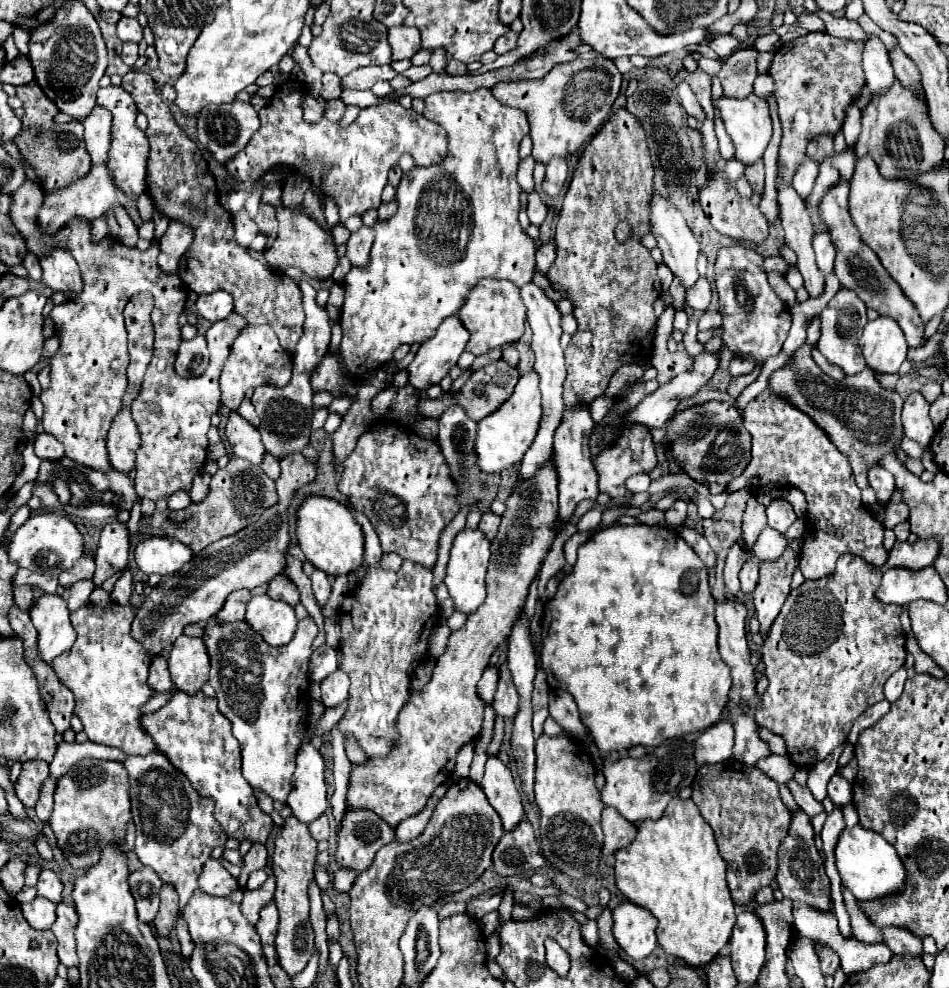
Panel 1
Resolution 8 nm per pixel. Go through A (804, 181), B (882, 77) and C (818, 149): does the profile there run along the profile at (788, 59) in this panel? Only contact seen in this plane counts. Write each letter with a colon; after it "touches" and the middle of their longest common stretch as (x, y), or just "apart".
A: touches (796, 168)
B: touches (861, 64)
C: touches (815, 137)

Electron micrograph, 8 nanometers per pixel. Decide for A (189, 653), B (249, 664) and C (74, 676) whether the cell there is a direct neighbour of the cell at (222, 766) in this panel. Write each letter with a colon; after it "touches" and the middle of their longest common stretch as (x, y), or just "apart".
A: touches (186, 692)
B: touches (235, 740)
C: touches (147, 733)

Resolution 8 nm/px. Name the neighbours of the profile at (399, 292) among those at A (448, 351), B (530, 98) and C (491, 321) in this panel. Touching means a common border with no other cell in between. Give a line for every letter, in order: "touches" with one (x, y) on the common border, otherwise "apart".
A: touches (438, 328)
B: touches (512, 107)
C: touches (486, 278)

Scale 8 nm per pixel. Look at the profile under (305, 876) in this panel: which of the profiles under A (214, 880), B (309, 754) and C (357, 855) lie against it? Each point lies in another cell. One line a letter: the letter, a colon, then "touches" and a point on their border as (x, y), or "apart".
A: apart
B: touches (299, 821)
C: apart

